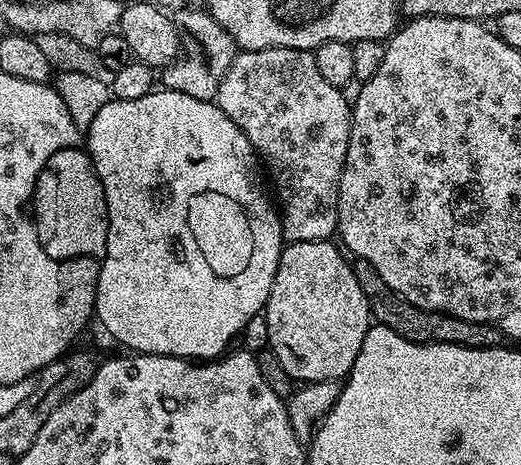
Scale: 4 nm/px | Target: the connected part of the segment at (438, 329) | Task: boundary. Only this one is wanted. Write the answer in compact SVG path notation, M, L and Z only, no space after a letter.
M358 258L352 263L352 267L359 280L359 288L363 288L363 296L367 296L369 313L376 325L391 328L391 332L412 342L442 342L467 348L487 348L502 341L501 334L497 331L500 329L492 322L472 322L450 314L435 314L411 304L406 298L387 288L387 284L383 284L383 276L379 276L379 272L375 272L375 268L371 268L367 260Z

